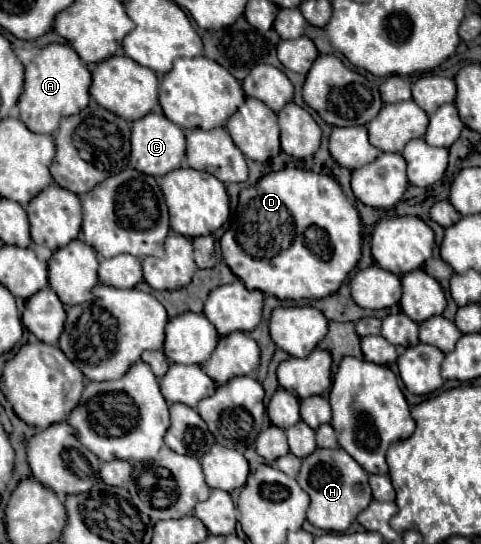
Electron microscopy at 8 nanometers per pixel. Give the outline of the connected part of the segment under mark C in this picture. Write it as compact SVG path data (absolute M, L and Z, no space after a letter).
M148 113L142 119L132 123L130 143L132 143L130 165L134 169L138 169L140 173L148 173L152 177L158 177L158 175L170 173L172 169L178 169L186 155L186 137L184 137L182 127L168 121L168 117L156 115L156 113Z

